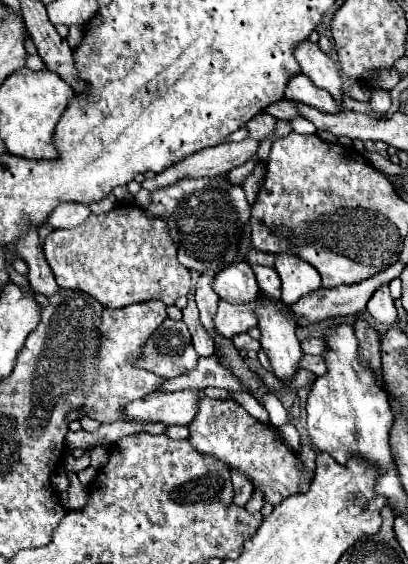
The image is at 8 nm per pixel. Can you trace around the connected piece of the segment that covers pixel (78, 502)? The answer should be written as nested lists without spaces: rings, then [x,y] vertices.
[[[72,479],[70,483],[70,489],[68,489],[68,509],[82,509],[86,505],[86,499],[88,499],[88,493],[86,493],[86,487],[78,481],[78,479]]]

